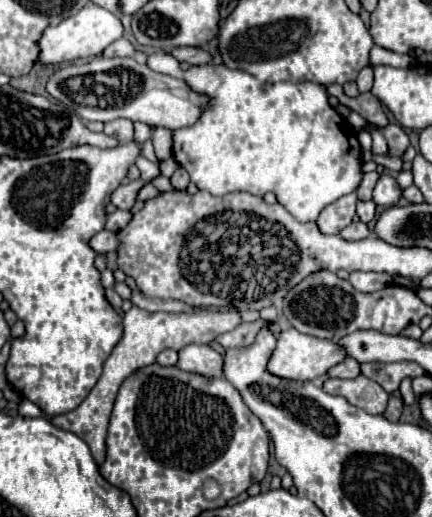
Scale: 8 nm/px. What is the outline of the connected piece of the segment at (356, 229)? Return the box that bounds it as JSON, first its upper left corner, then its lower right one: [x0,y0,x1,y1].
[341,222,371,240]

